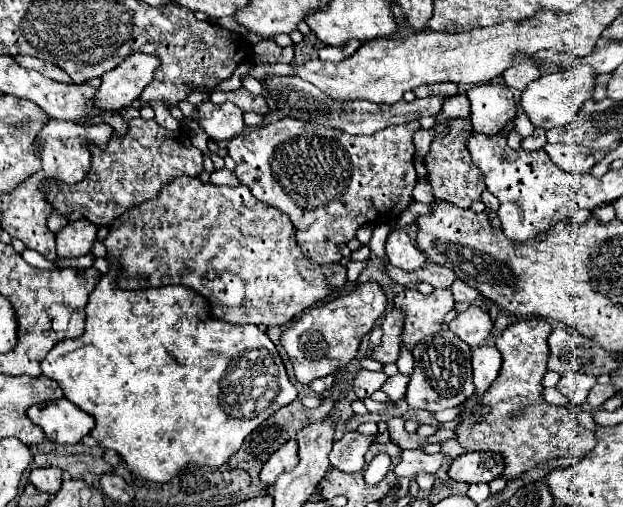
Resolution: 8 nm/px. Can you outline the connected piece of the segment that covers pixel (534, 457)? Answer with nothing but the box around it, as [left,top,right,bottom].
[455,318,597,480]

